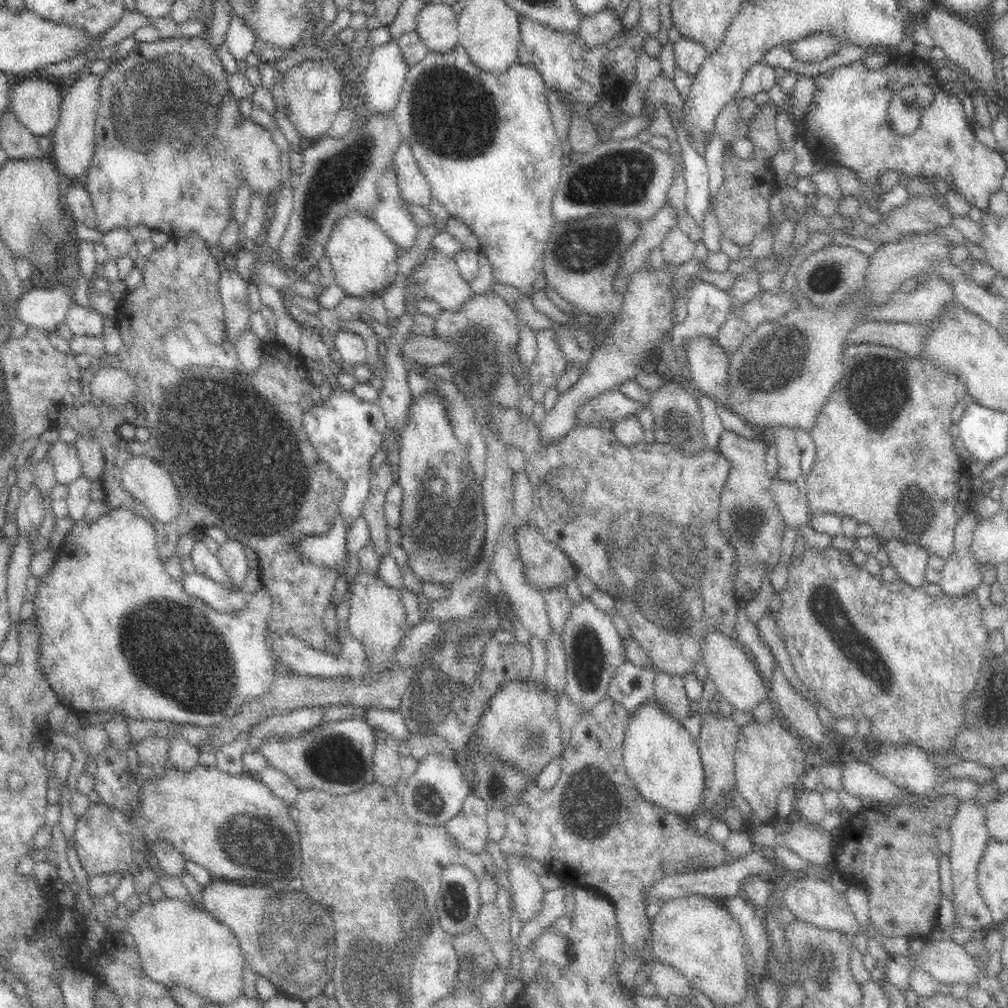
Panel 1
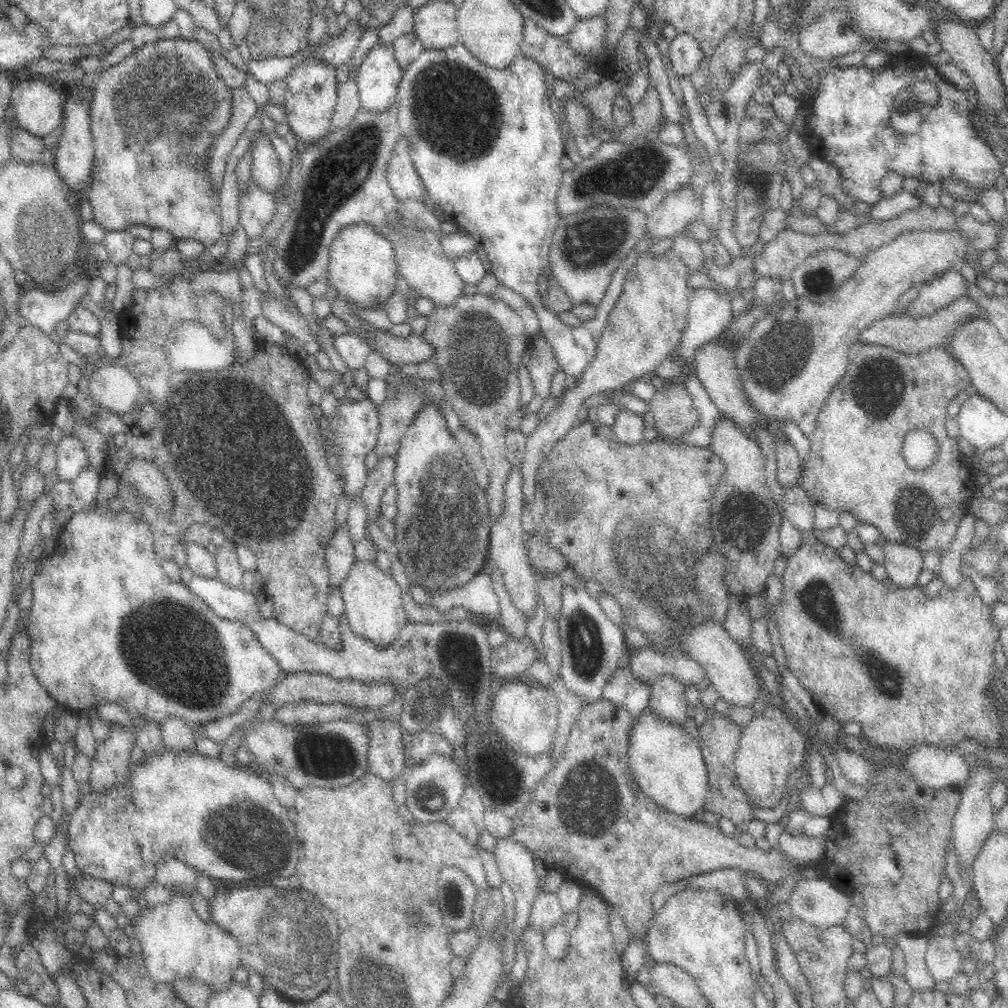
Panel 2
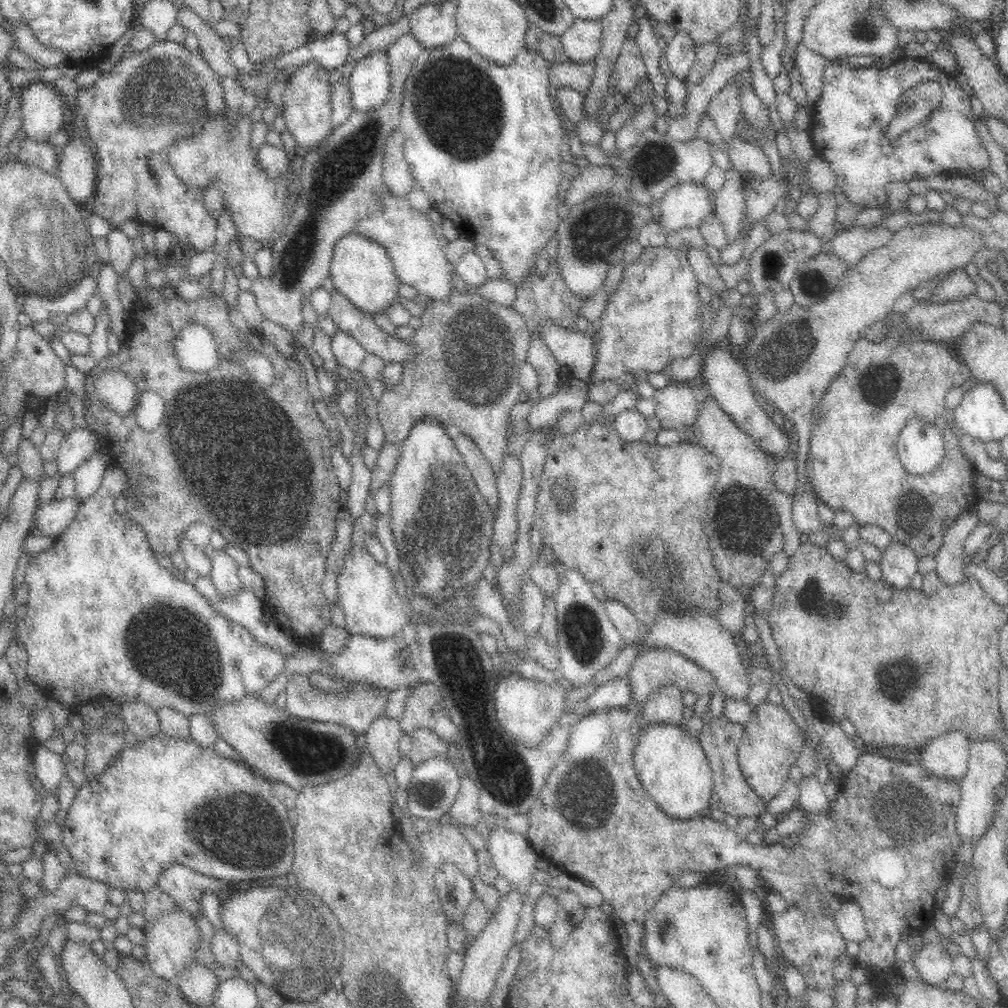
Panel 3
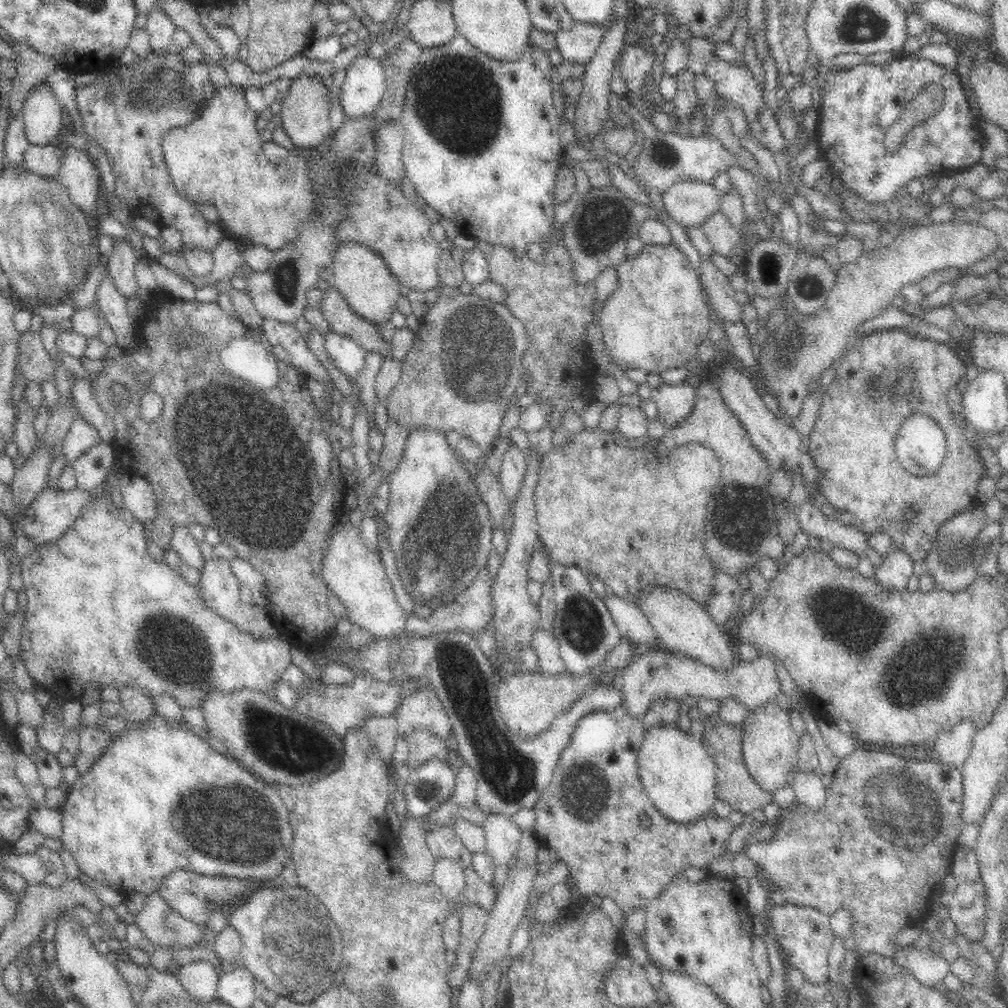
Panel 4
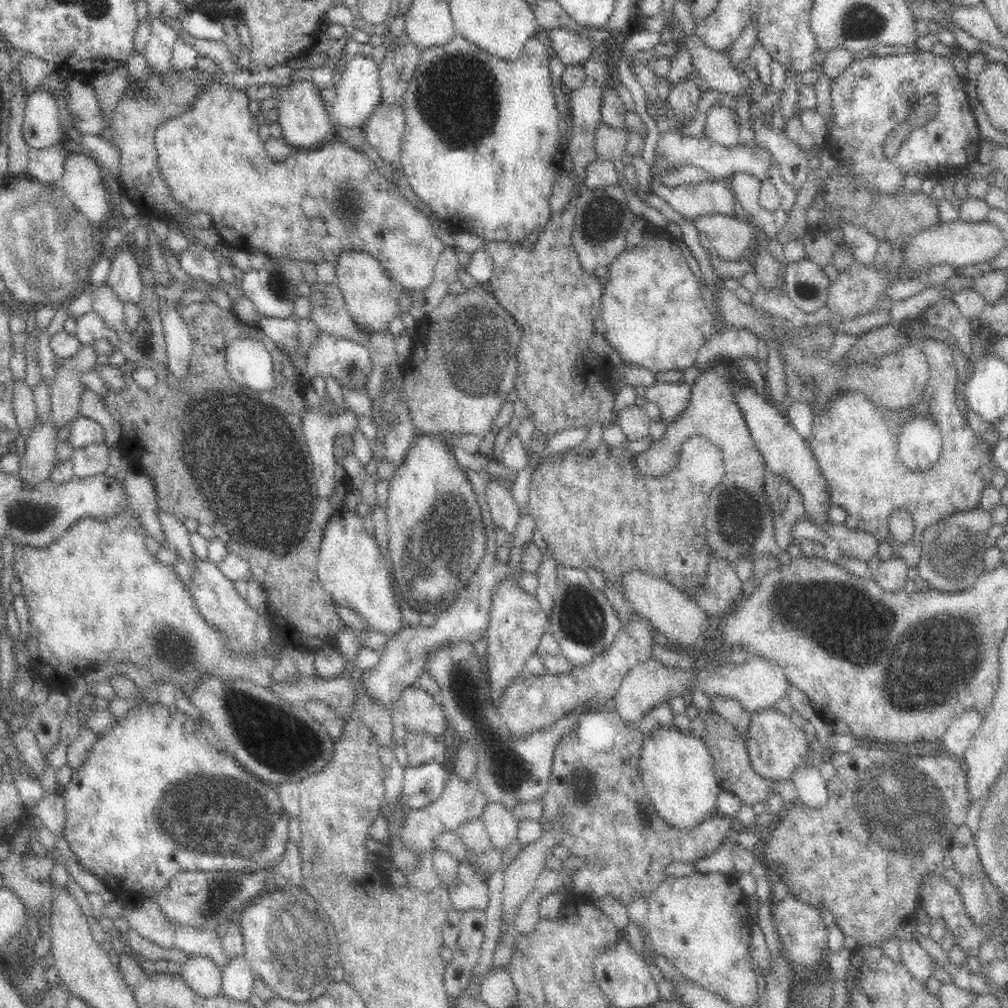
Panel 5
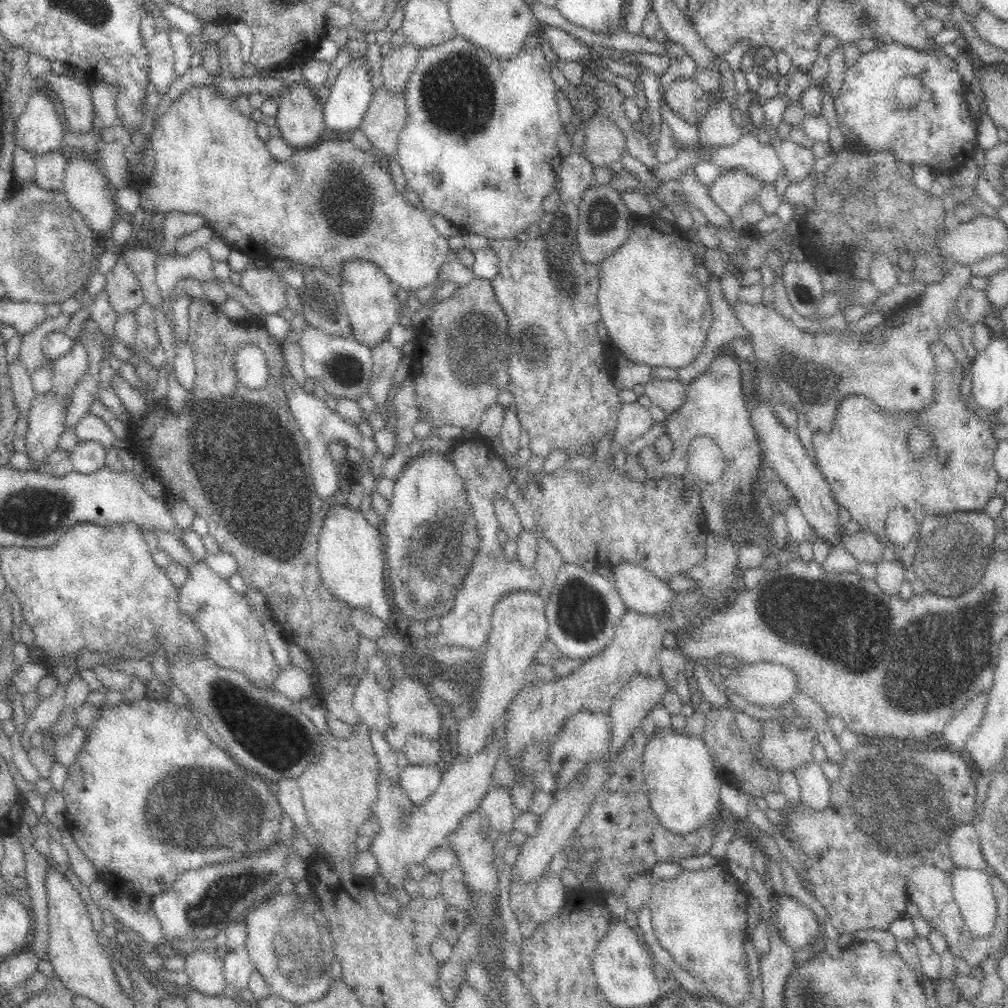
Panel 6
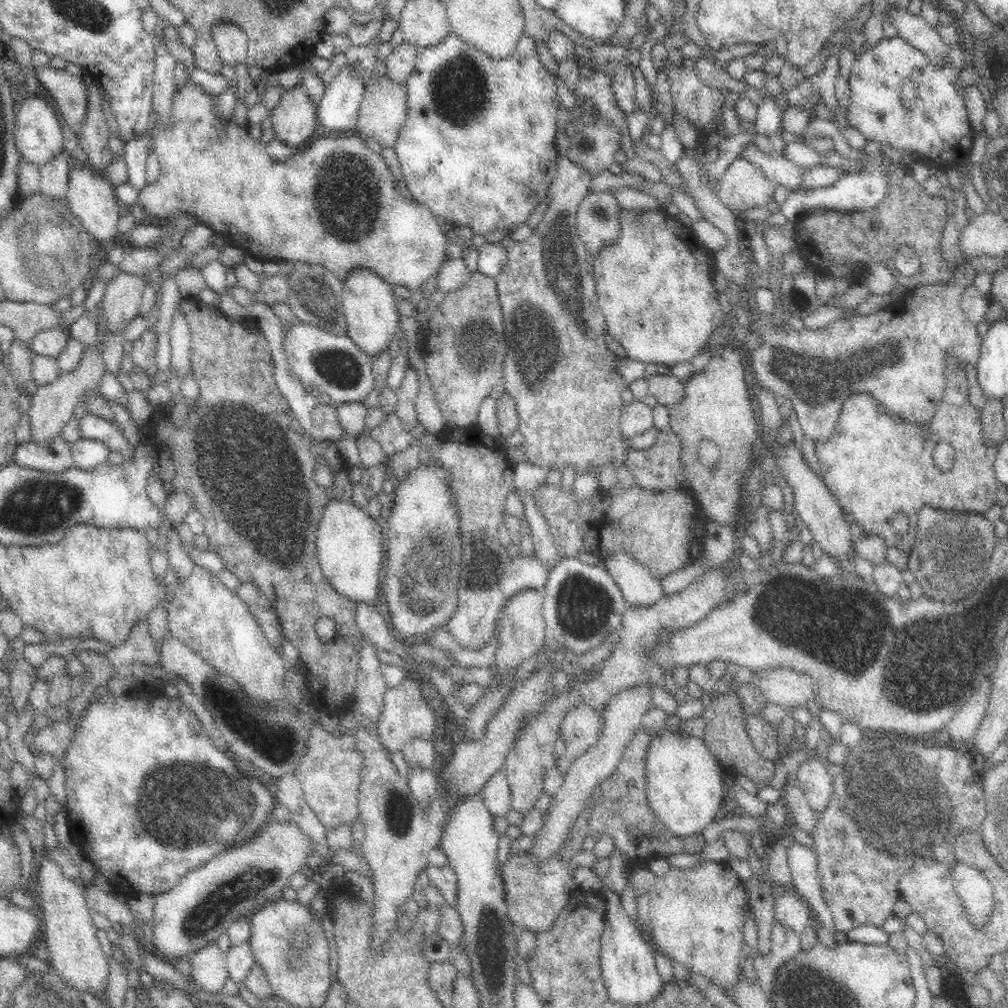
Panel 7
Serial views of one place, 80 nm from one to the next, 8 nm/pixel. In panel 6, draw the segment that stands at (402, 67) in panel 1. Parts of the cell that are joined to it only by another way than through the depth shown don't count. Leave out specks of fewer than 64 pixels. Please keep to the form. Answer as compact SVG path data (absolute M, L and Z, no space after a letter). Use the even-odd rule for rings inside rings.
M353 57L341 70L335 84L333 86L328 85L329 96L323 103L324 122L327 128L337 132L347 132L359 128L376 90L372 86L373 75L374 72L370 69L370 63L366 57L358 57L358 60Z

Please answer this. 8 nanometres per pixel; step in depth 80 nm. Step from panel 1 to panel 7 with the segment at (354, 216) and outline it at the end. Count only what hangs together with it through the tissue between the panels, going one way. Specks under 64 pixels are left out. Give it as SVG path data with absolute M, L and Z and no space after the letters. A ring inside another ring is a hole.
M355 268L343 282L341 305L347 323L347 336L356 347L373 356L378 355L399 330L399 318L395 286L384 281L372 268Z

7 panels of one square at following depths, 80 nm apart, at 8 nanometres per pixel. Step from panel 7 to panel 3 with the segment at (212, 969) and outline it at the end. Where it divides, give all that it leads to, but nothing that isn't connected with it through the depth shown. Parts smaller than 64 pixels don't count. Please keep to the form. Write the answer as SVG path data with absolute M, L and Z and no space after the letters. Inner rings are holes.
M197 963L176 978L175 983L186 1001L198 1006L206 1006L212 1003L220 981L210 968L203 963Z

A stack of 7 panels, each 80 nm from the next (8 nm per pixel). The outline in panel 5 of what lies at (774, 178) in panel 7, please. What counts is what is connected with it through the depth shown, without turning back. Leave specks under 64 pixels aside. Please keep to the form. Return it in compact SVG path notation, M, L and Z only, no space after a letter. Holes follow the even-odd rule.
M670 130L666 134L659 134L656 142L652 165L648 165L652 182L658 181L662 183L660 178L666 174L674 174L680 171L684 166L696 166L702 168L707 173L708 180L722 181L722 178L729 178L734 172L747 172L753 174L760 180L766 179L768 176L768 166L770 166L771 154L757 145L753 149L749 147L736 145L736 146L722 146L719 142L710 140L708 137L688 137L682 135L679 131Z

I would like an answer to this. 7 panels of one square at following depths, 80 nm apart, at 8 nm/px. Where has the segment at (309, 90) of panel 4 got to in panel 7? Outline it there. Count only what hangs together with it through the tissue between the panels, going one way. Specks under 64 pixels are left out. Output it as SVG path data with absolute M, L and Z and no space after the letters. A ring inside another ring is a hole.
M302 85L283 92L271 116L275 138L294 150L317 136L317 105L308 93Z

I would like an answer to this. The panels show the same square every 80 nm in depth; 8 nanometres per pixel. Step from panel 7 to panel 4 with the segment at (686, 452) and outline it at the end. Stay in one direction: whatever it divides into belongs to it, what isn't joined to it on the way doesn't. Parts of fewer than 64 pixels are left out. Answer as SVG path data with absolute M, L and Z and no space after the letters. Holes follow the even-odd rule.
M707 375L695 381L697 397L694 412L678 428L670 429L655 449L659 458L670 454L676 446L702 443L710 447L720 461L720 478L708 498L704 520L705 547L716 573L728 574L734 581L742 574L757 569L762 558L775 561L783 556L784 543L778 534L777 507L768 492L773 474L764 455L756 450L739 419L728 410L714 381Z

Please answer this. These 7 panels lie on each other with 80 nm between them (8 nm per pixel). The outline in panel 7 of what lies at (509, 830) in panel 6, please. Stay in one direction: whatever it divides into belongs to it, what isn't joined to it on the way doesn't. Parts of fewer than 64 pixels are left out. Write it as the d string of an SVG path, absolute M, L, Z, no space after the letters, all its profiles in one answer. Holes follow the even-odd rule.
M502 771L490 778L486 788L482 790L481 798L493 820L500 818L508 823L507 817L513 809L508 782Z

